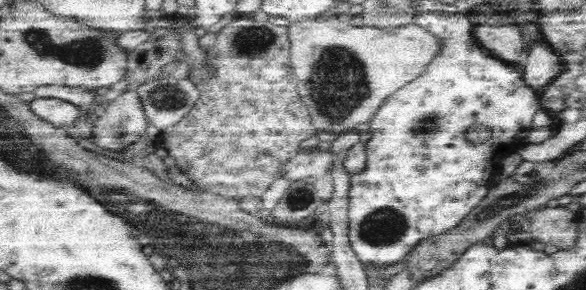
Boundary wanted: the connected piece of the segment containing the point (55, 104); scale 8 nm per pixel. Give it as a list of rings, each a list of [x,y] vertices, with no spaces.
[[[36,98],[30,103],[36,116],[58,128],[72,128],[80,119],[80,107],[56,98]]]

